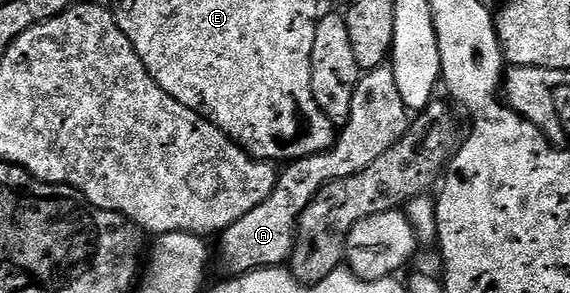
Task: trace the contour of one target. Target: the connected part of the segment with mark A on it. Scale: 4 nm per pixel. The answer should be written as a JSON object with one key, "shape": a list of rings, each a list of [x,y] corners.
{"shape":[[[389,64],[381,65],[379,69],[371,69],[363,72],[358,78],[358,86],[352,95],[352,111],[345,125],[341,126],[337,134],[334,146],[325,149],[323,153],[317,153],[311,157],[301,157],[298,161],[289,162],[279,172],[278,181],[274,185],[272,195],[260,203],[260,207],[252,207],[244,219],[236,219],[229,227],[222,230],[217,238],[218,249],[216,245],[216,261],[222,264],[222,269],[230,277],[240,277],[244,273],[251,273],[257,269],[277,269],[285,266],[290,260],[290,255],[294,250],[294,234],[298,232],[298,220],[302,212],[308,207],[308,203],[314,201],[314,197],[328,183],[336,179],[344,179],[348,175],[356,175],[364,171],[388,147],[392,147],[399,139],[403,137],[410,127],[412,117],[404,107],[404,99],[400,99],[400,91],[396,91],[396,75]]]}

